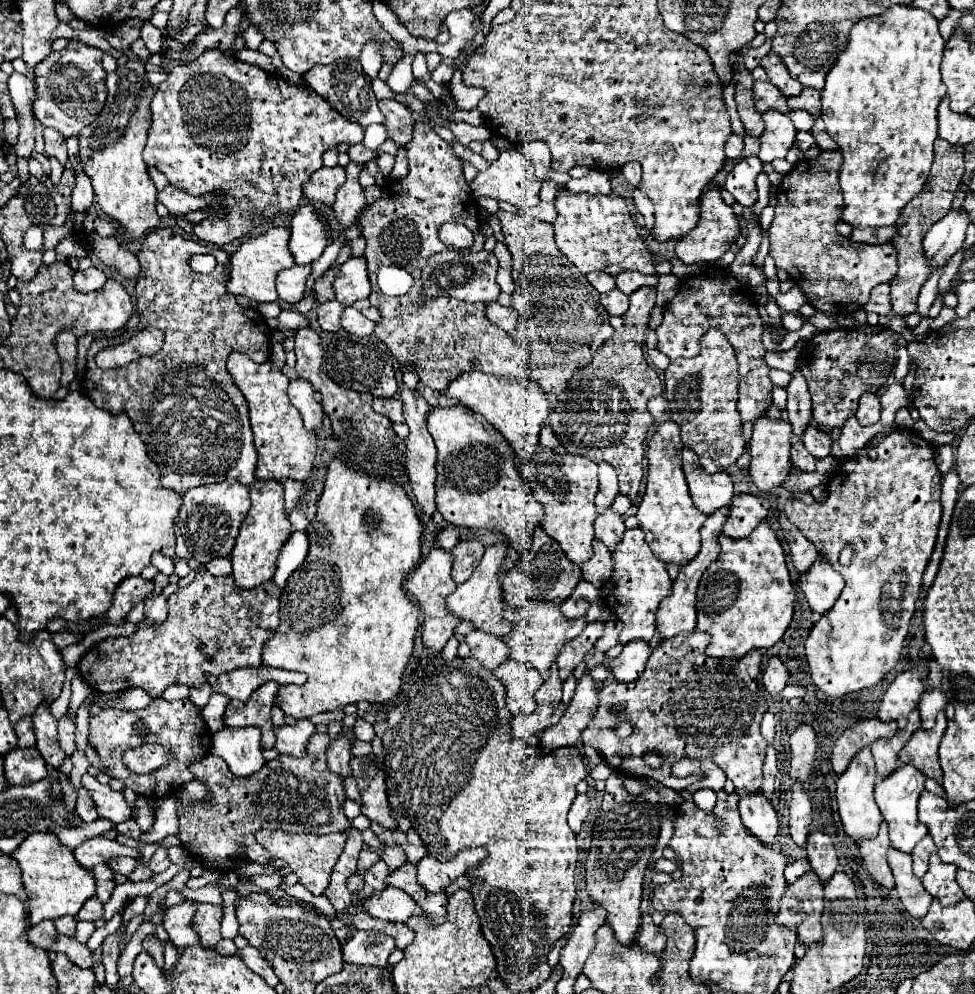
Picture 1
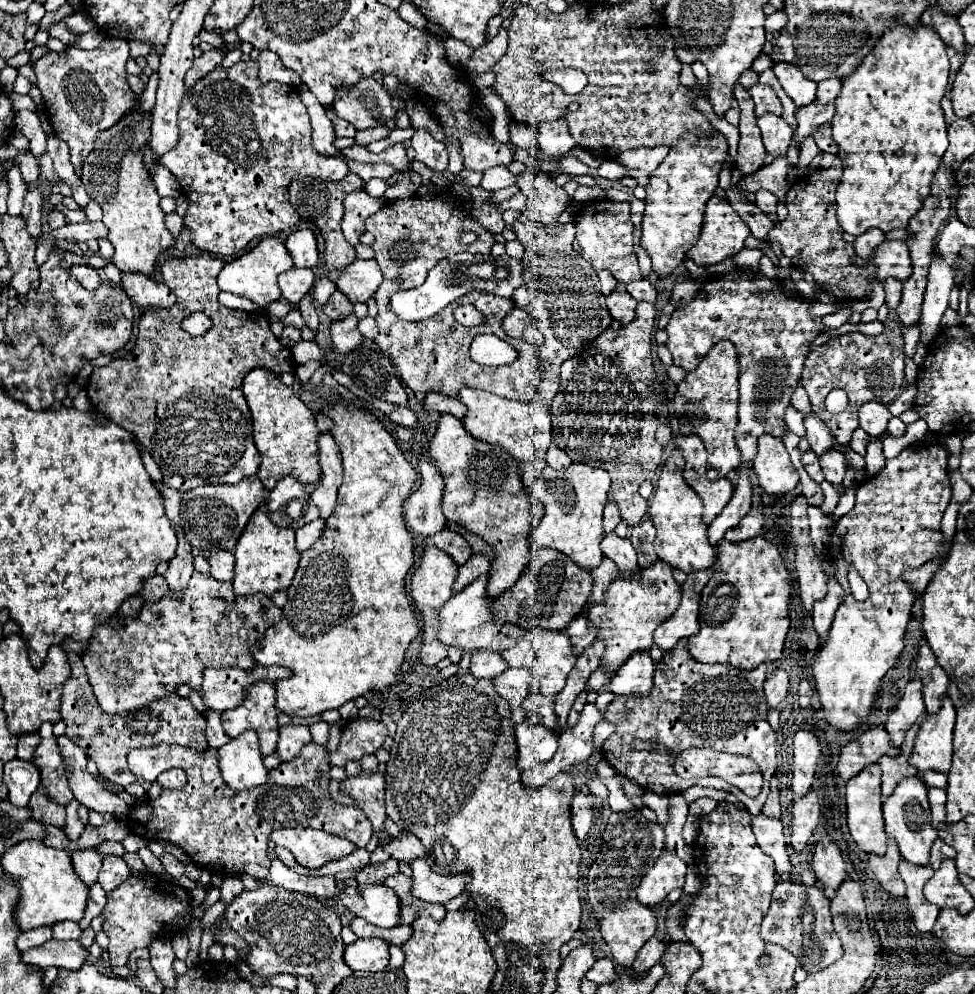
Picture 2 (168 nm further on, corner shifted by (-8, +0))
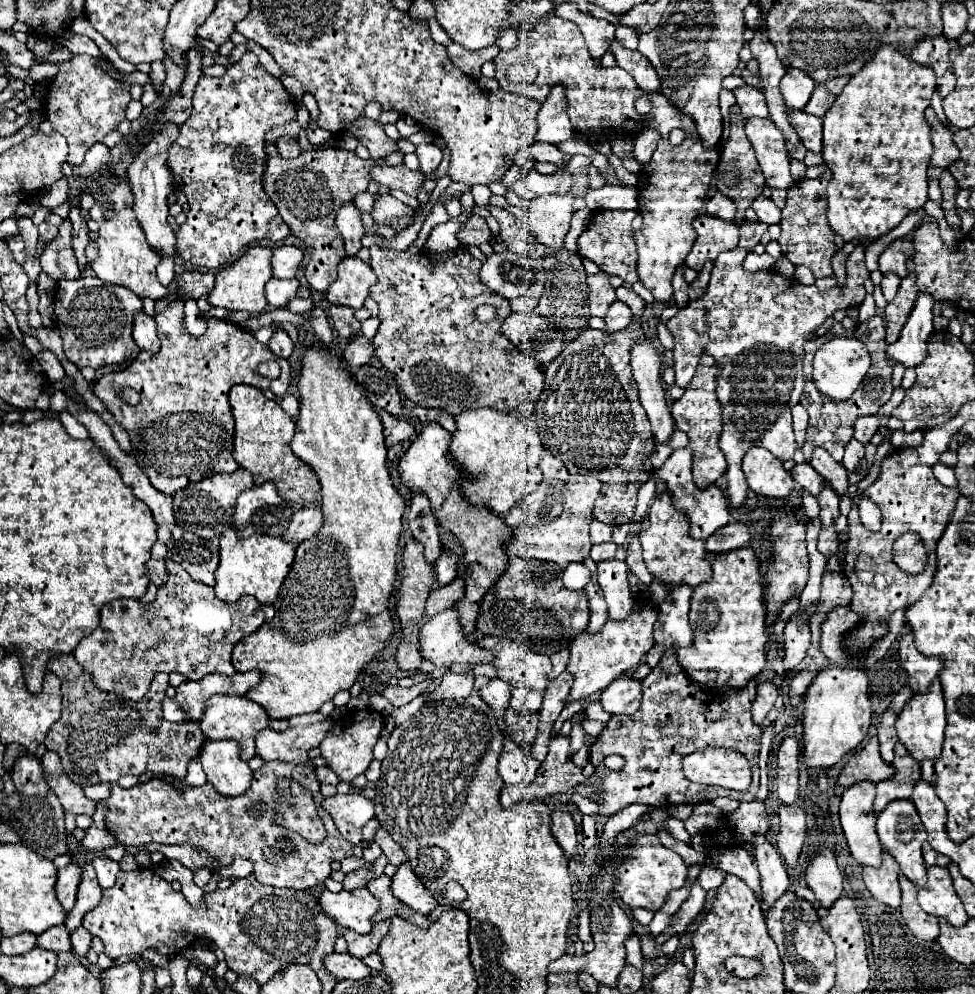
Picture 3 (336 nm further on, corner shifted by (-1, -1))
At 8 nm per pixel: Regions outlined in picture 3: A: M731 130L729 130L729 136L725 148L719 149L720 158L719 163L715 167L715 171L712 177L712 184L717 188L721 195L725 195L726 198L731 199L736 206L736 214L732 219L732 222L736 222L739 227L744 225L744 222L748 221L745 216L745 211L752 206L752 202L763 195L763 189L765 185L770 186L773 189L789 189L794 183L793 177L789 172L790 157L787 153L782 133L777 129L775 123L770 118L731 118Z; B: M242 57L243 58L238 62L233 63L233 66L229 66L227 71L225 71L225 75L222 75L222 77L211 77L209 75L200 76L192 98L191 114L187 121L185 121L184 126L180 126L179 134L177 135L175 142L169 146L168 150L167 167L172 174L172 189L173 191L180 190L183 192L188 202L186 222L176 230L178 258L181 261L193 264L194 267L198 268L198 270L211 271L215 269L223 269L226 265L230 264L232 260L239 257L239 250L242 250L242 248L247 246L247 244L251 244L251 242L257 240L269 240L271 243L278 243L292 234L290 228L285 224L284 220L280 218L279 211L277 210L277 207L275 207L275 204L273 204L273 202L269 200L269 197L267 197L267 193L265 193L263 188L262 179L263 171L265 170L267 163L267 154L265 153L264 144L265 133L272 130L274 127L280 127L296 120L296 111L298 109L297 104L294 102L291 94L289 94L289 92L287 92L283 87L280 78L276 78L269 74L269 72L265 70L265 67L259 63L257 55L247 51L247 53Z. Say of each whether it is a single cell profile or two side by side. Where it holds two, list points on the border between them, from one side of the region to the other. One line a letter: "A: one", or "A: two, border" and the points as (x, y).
A: two, border (745, 119), (744, 134), (752, 147), (753, 156), (766, 184)
B: one

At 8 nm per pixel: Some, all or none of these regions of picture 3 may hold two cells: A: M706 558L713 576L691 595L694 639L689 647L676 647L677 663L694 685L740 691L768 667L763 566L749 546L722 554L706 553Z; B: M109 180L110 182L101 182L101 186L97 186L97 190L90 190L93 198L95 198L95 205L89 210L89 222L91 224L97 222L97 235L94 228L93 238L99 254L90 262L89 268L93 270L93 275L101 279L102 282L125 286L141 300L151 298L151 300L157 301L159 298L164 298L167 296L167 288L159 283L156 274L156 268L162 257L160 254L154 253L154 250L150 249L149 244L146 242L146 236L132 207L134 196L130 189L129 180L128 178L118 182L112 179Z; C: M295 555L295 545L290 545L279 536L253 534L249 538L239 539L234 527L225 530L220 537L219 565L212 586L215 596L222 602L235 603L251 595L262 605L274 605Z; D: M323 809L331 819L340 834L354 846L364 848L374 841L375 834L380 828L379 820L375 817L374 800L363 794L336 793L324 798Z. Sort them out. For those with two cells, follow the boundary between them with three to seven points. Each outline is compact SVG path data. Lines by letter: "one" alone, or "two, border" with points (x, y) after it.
A: one
B: one
C: one
D: two, border (373, 818), (360, 830), (367, 845)

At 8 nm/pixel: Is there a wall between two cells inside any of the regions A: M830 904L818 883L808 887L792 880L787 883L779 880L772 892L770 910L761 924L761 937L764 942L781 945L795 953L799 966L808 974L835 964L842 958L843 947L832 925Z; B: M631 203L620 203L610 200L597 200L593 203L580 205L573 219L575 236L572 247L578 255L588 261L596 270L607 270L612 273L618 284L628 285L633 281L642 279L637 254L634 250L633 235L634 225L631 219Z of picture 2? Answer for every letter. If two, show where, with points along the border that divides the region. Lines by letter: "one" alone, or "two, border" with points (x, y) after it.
A: one
B: one

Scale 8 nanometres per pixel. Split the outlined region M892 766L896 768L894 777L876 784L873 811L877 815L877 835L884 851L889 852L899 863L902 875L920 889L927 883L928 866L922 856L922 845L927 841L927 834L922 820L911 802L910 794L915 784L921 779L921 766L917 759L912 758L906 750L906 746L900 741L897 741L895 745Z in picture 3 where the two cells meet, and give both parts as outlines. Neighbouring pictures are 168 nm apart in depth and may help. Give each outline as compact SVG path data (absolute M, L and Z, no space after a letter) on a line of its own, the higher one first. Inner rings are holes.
M900 741L895 745L892 766L896 768L894 777L876 784L876 798L873 804L876 815L883 812L891 802L910 799L915 784L921 779L919 761L912 758Z
M911 799L888 804L885 810L877 815L876 829L884 851L889 852L899 863L902 875L918 889L925 886L928 866L922 856L922 845L927 841L927 834Z

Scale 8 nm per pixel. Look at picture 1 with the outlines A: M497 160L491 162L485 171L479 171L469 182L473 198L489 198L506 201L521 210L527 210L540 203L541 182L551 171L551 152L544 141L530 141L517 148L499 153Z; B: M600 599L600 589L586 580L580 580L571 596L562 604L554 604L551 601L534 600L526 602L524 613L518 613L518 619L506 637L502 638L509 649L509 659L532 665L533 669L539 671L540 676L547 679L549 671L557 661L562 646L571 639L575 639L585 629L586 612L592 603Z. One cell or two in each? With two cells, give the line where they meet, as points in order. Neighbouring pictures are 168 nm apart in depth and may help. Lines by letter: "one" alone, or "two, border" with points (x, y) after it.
A: two, border (518, 147), (518, 150), (531, 163), (535, 176), (541, 181)
B: two, border (559, 604), (558, 608), (569, 618), (584, 618)

